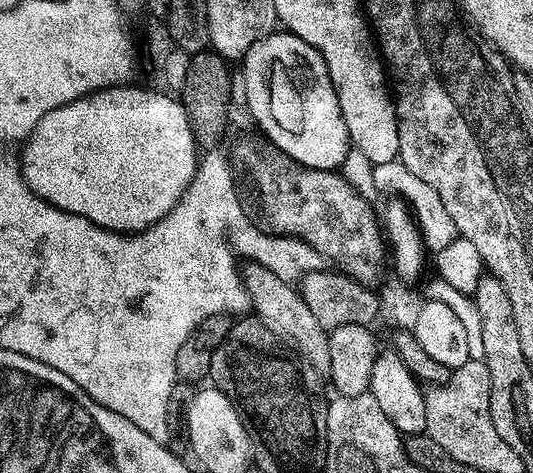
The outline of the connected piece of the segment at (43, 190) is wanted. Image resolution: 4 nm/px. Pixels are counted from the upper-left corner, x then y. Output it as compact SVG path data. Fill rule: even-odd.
M132 84L115 85L109 89L100 89L97 93L88 93L85 97L74 99L46 115L42 115L42 119L34 127L32 134L23 142L24 150L20 153L20 165L18 164L19 176L24 178L30 191L34 191L36 197L40 197L46 203L50 203L62 211L90 219L91 225L97 225L103 229L113 229L115 233L138 233L141 229L148 229L155 221L160 221L165 214L172 210L174 202L184 193L184 188L192 182L198 168L196 140L190 131L190 123L183 105L175 96L166 97L154 93L150 89L139 89L138 86Z

